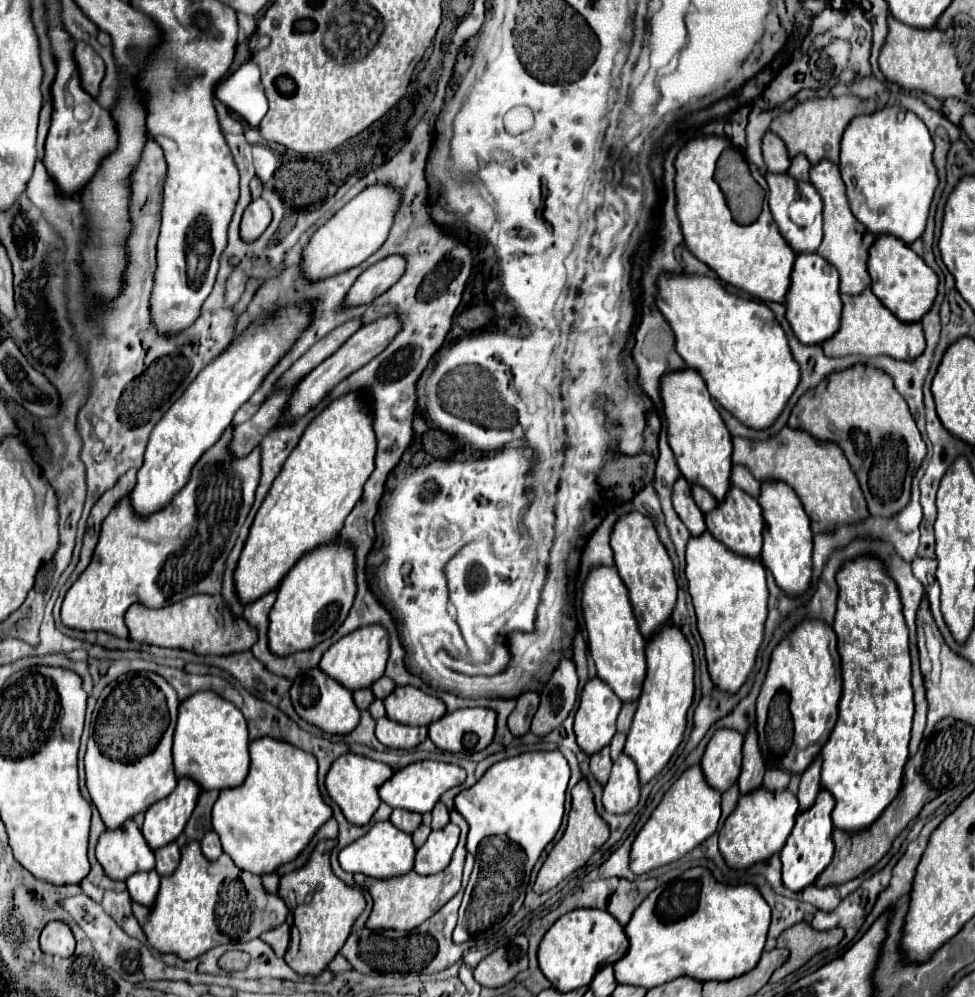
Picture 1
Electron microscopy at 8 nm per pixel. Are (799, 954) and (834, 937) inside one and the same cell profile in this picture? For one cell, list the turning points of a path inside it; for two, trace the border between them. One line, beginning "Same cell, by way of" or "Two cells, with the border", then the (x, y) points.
Same cell, by way of (816, 943)

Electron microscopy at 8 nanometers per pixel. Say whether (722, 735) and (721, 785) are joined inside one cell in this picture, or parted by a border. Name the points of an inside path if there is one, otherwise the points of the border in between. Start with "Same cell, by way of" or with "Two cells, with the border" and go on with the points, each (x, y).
Same cell, by way of (715, 752), (710, 771)

